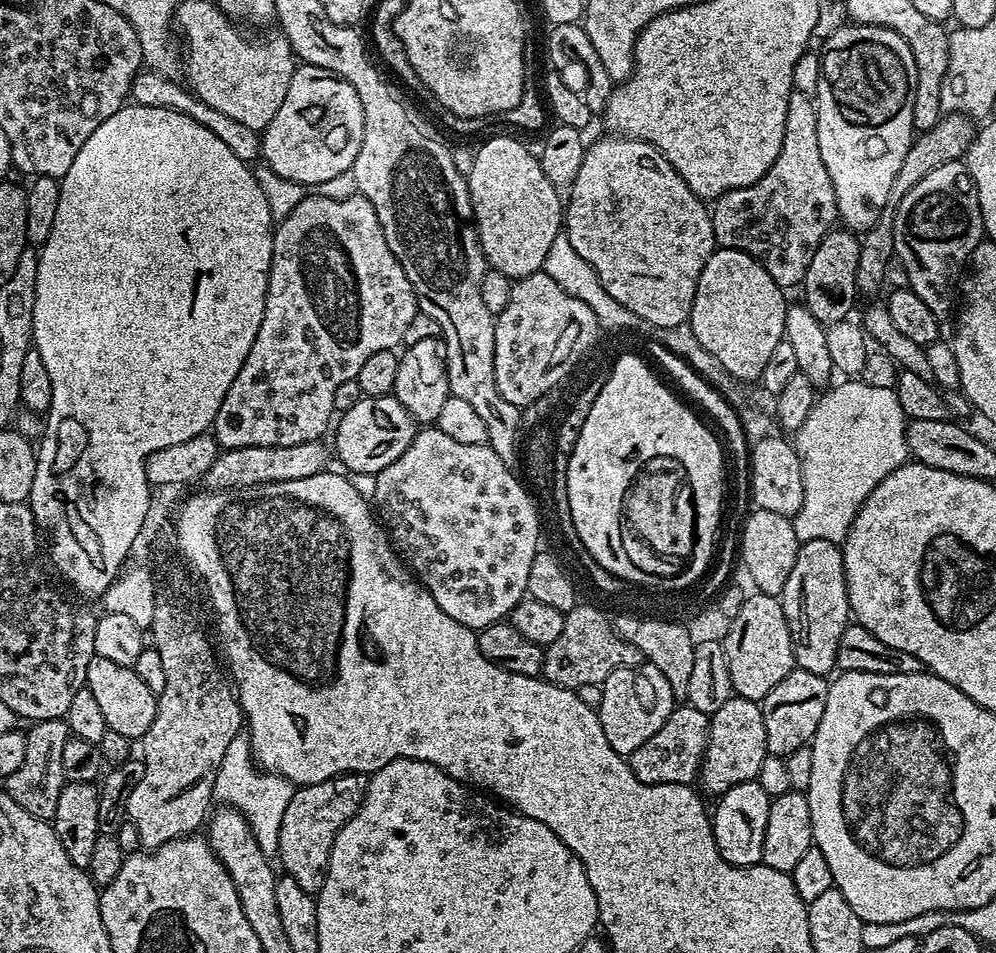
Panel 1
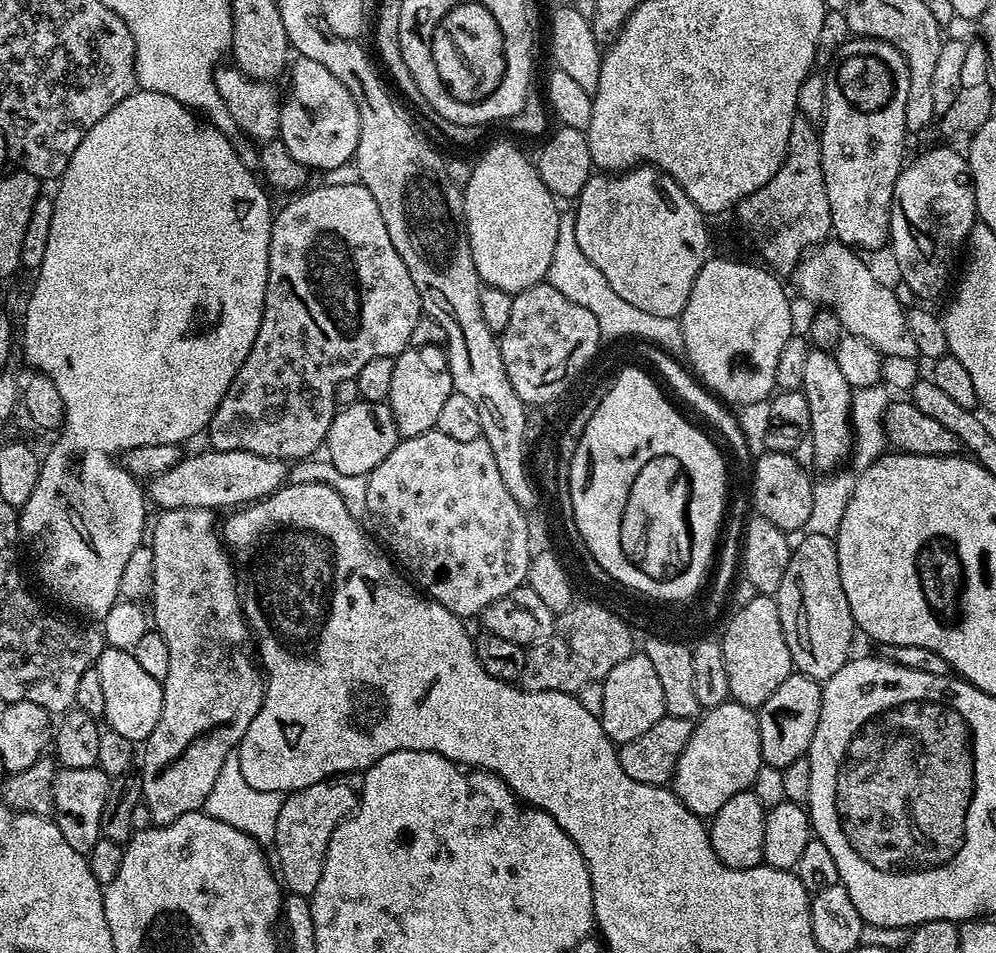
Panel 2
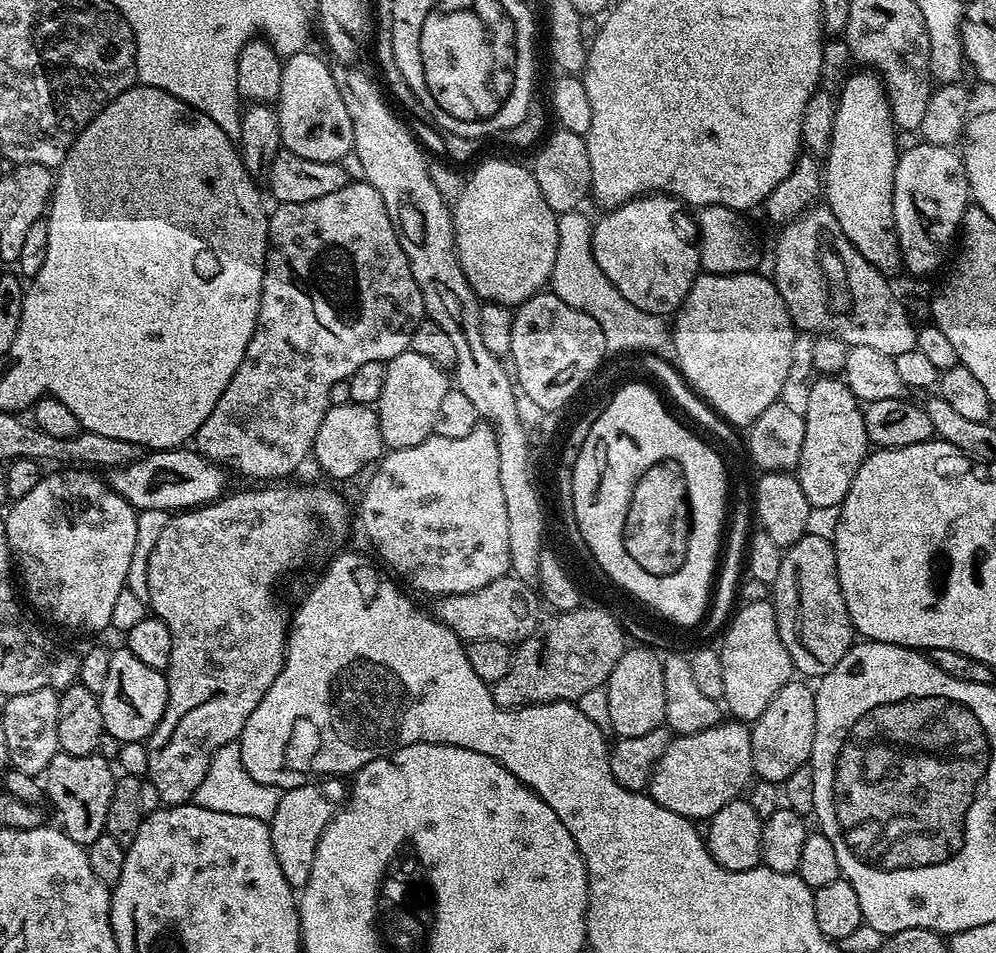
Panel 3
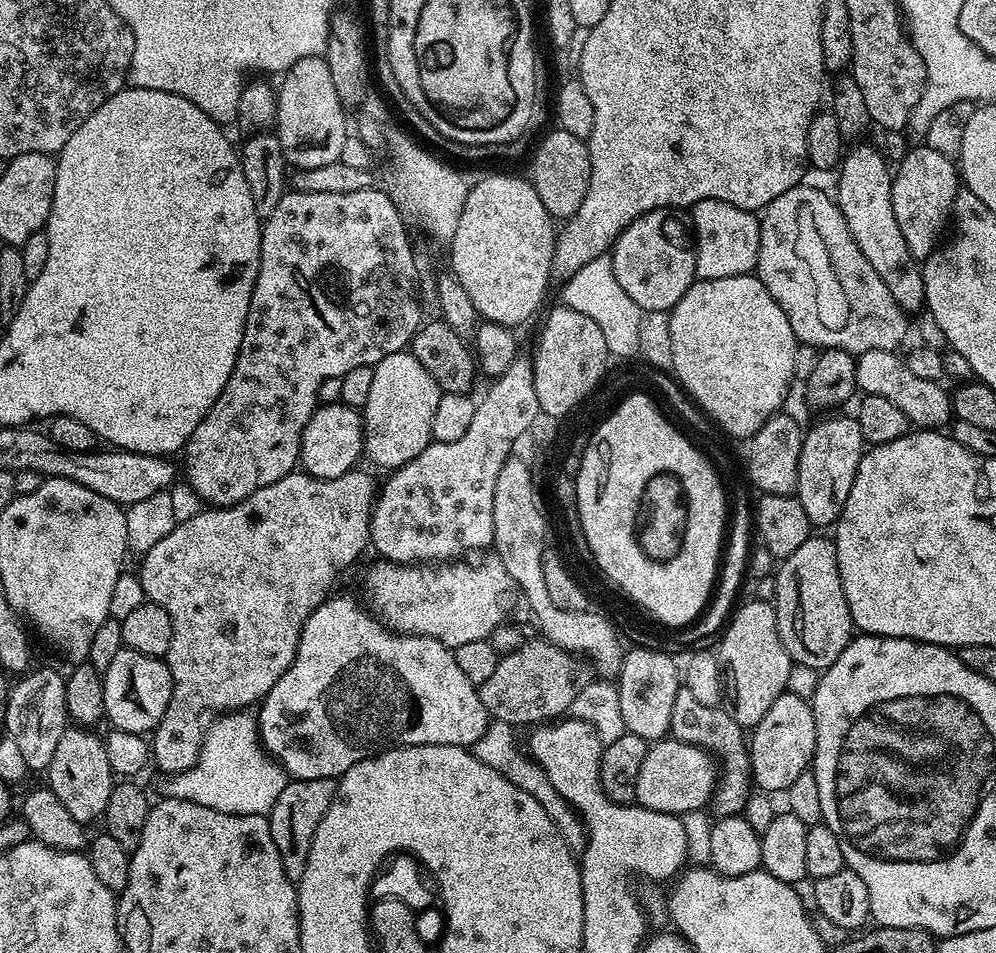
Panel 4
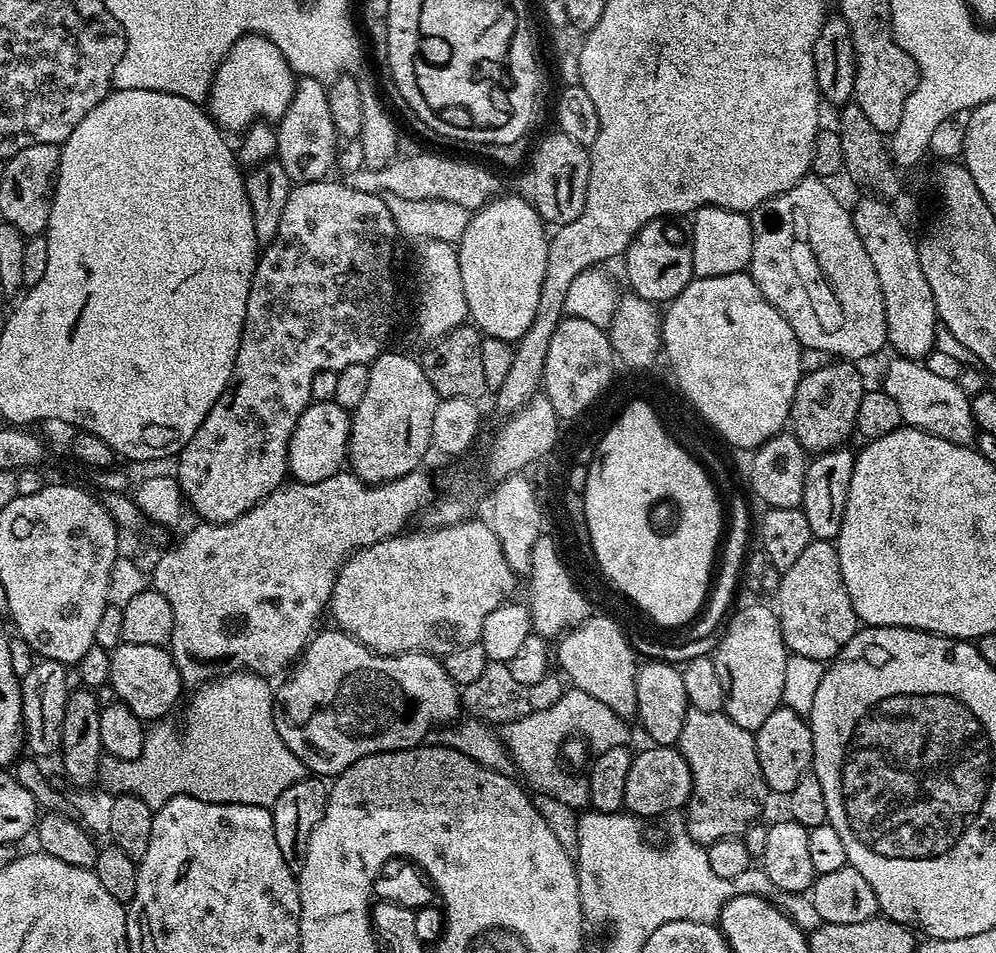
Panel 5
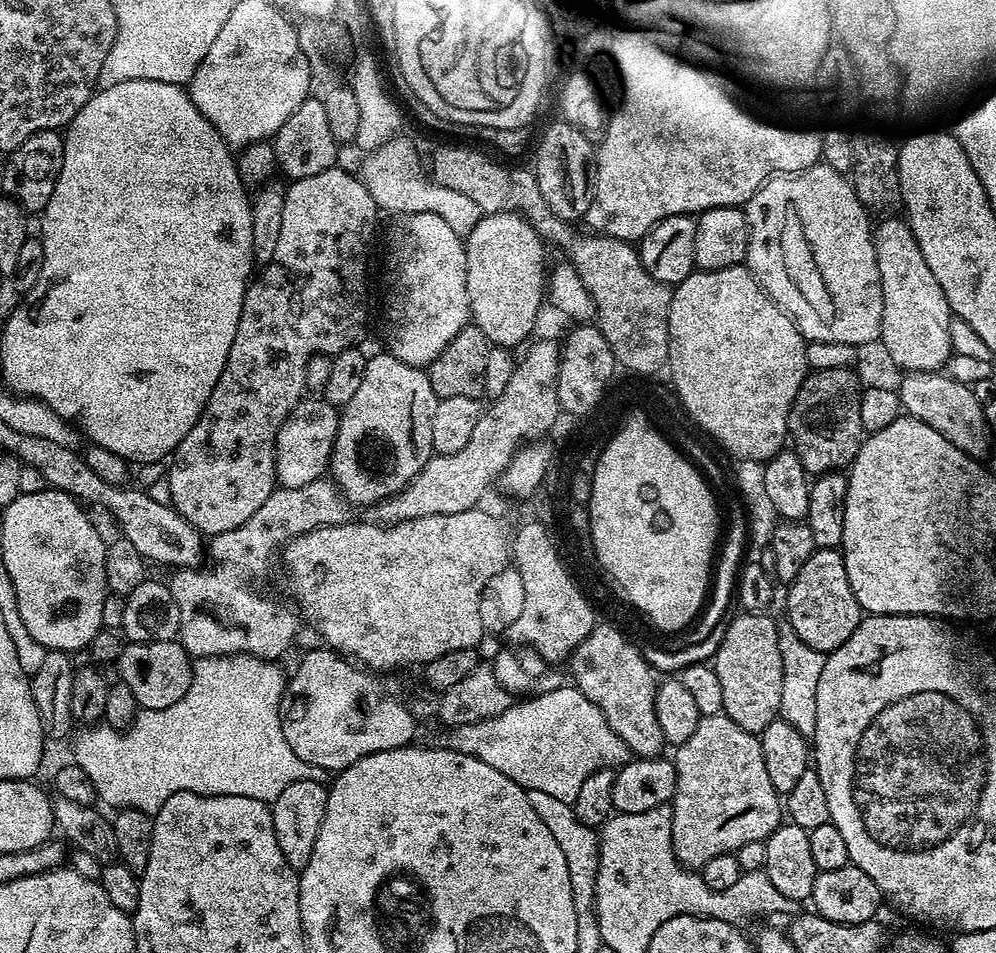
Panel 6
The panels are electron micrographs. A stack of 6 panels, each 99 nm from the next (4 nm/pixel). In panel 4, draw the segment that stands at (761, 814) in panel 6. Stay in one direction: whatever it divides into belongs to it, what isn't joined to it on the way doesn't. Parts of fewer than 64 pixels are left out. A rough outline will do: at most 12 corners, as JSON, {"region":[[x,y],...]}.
{"region":[[681,686],[671,739],[718,761],[711,811],[743,813],[754,784],[745,729]]}

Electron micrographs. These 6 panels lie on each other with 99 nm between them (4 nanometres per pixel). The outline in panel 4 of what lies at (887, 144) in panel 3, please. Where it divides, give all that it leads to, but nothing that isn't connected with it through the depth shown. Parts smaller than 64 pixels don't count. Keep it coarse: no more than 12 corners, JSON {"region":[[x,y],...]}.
{"region":[[868,144],[838,165],[834,199],[905,313],[924,273],[898,230],[890,164]]}

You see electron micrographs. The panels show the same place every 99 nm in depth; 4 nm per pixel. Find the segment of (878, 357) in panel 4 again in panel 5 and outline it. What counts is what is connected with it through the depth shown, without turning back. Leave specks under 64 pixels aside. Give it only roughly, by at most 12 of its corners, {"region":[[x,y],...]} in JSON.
{"region":[[895,358],[882,391],[901,421],[971,445],[969,396],[927,363]]}

